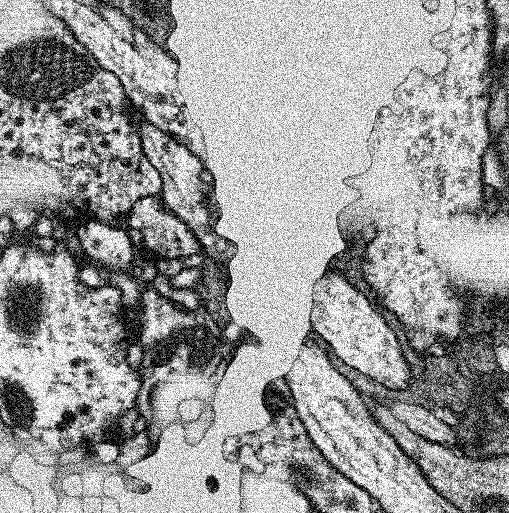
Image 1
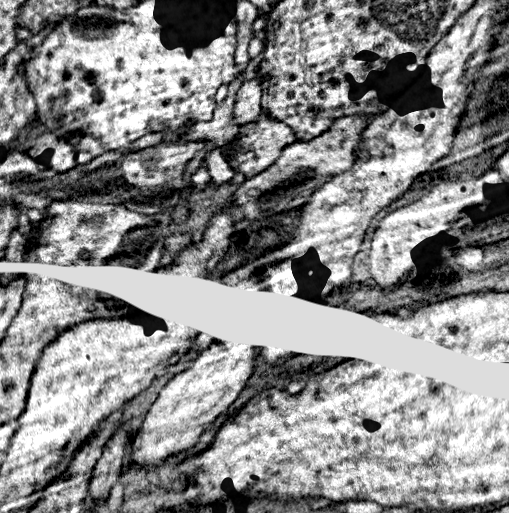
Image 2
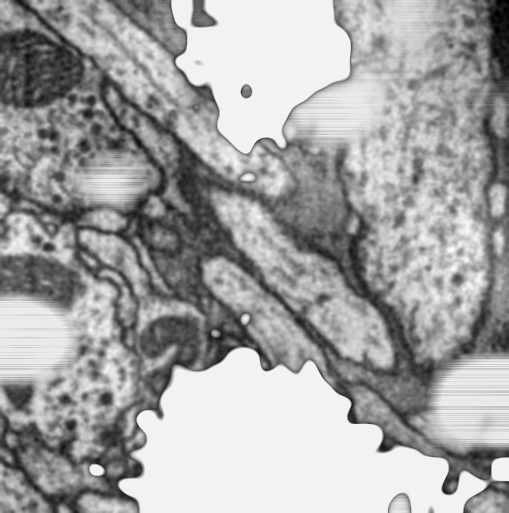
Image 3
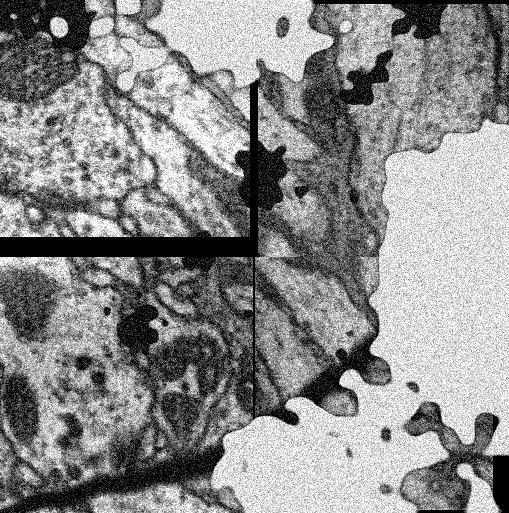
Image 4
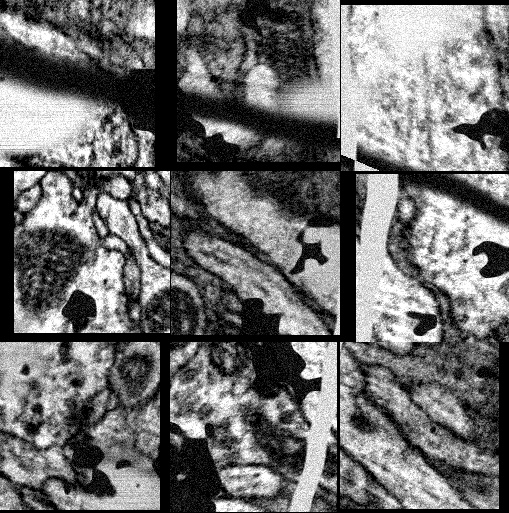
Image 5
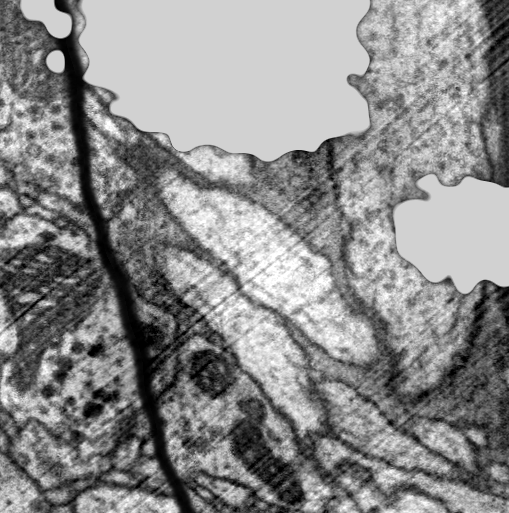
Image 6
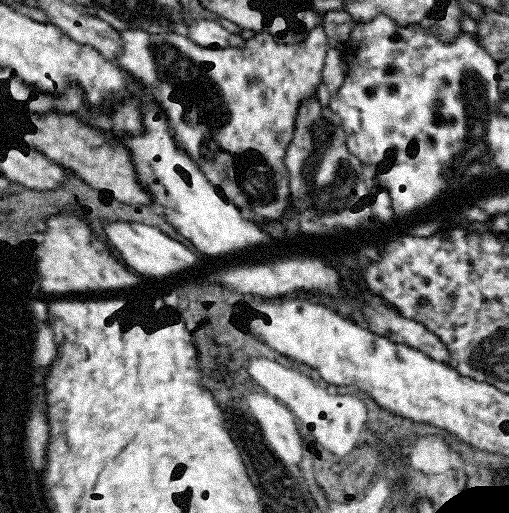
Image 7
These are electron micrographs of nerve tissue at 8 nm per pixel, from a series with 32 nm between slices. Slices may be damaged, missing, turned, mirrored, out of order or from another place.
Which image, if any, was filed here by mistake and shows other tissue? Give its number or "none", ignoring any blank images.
none

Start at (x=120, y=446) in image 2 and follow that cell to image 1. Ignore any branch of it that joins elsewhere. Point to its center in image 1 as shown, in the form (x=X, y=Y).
(x=421, y=421)

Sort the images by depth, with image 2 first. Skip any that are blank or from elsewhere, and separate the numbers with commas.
2, 1, 4, 5, 3, 7, 6

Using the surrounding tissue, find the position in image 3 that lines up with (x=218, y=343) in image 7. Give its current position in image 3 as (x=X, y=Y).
(x=314, y=164)

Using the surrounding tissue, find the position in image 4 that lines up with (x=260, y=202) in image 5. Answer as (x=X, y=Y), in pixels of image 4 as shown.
(x=294, y=252)

